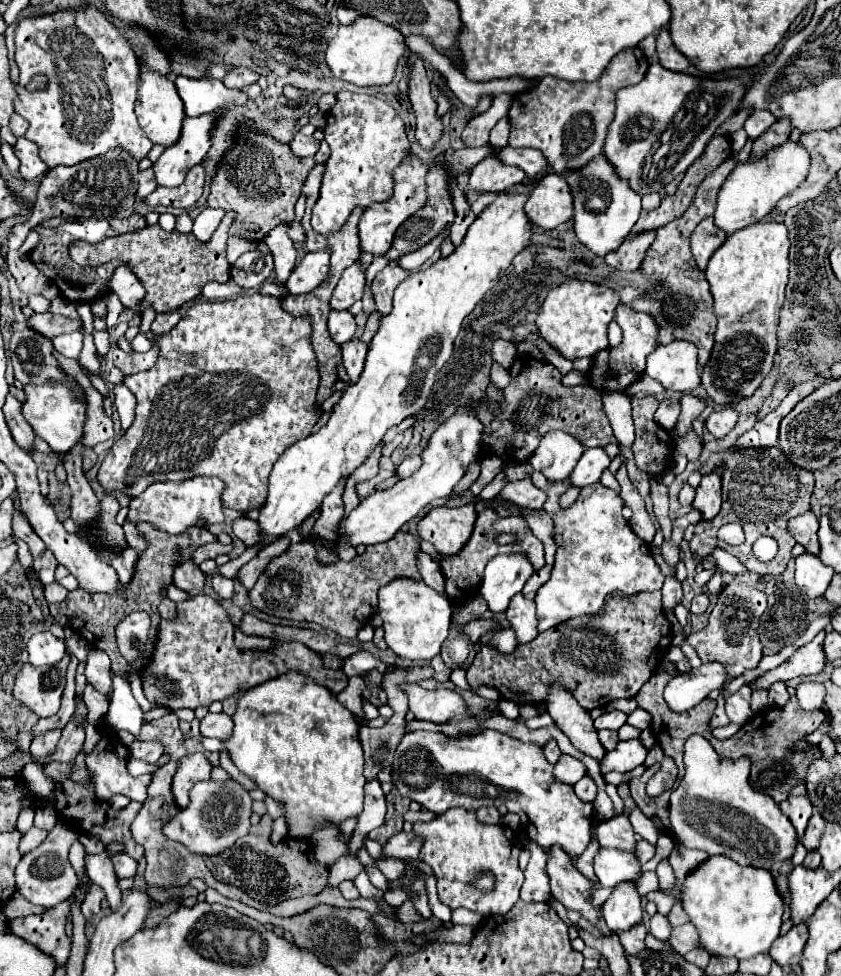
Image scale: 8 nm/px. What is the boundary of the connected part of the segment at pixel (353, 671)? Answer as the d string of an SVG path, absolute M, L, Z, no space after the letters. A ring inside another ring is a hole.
M358 650L354 654L350 654L346 660L344 660L344 666L342 666L342 672L352 678L352 676L360 676L362 672L368 672L372 668L378 668L382 674L388 674L392 670L396 670L394 664L384 664L380 660L376 660L372 654L364 652L364 650Z

